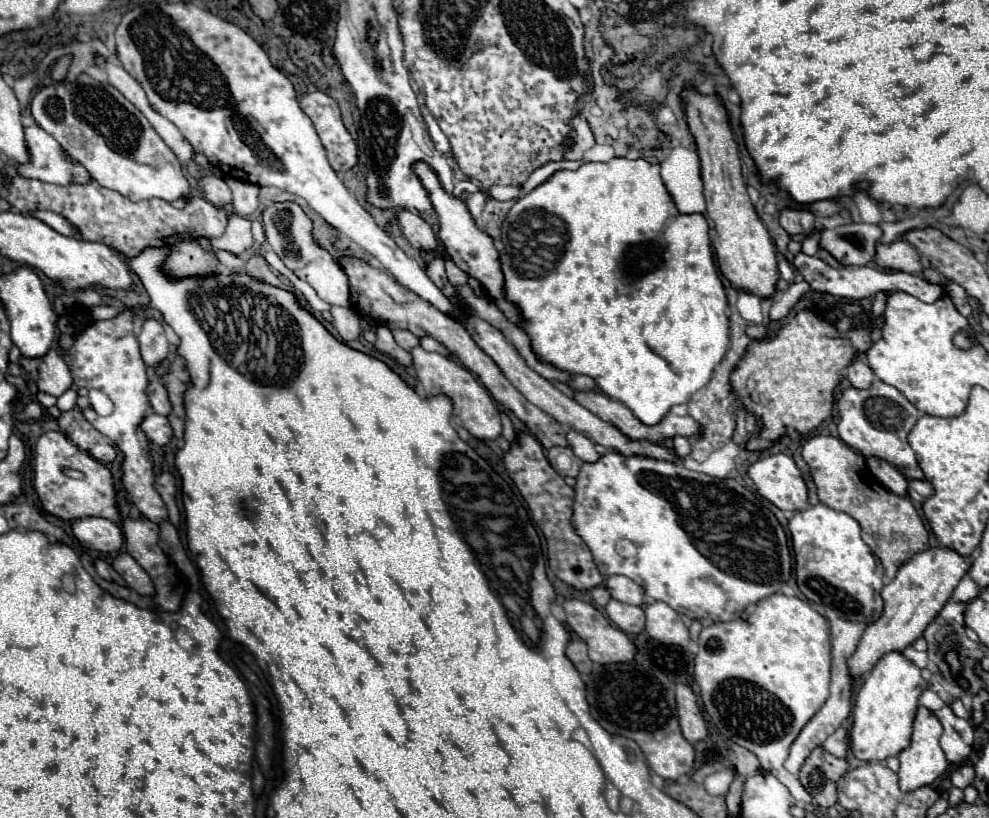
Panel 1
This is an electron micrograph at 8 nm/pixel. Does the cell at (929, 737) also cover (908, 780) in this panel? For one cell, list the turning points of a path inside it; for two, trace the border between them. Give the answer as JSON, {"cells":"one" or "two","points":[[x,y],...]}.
{"cells":"one","points":[[913,777]]}

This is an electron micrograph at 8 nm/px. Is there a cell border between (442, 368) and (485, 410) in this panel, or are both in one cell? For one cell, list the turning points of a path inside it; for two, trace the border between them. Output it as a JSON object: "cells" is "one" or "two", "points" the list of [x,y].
{"cells":"one","points":[[469,403]]}

